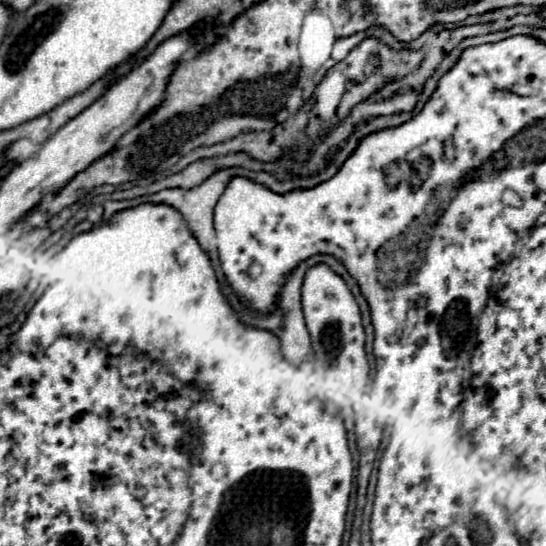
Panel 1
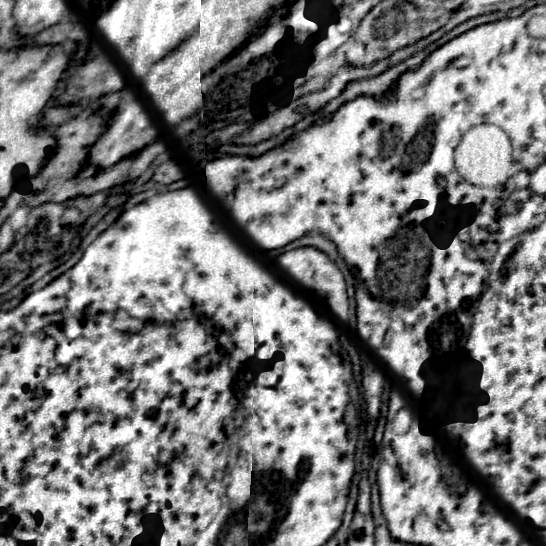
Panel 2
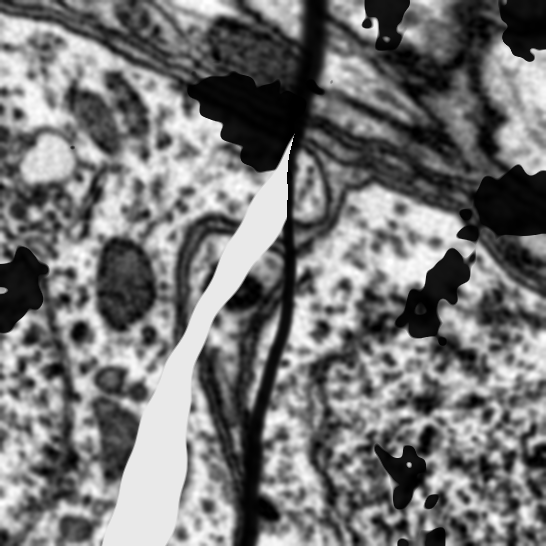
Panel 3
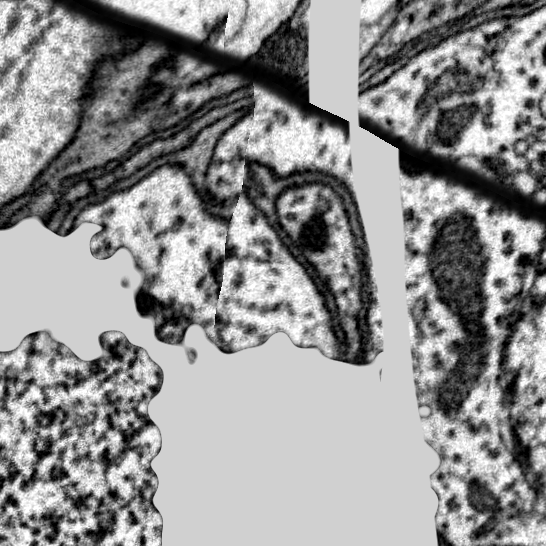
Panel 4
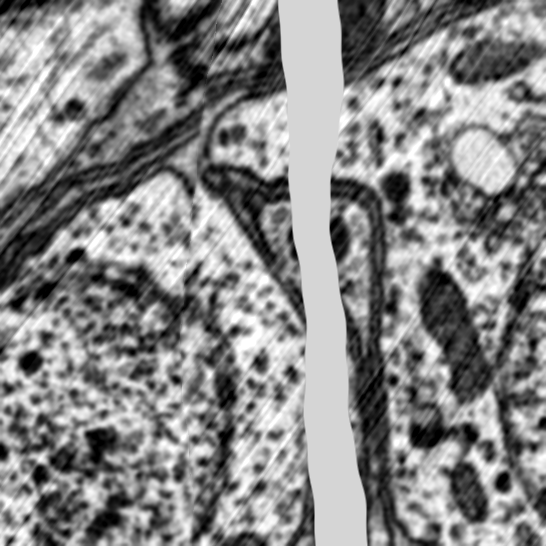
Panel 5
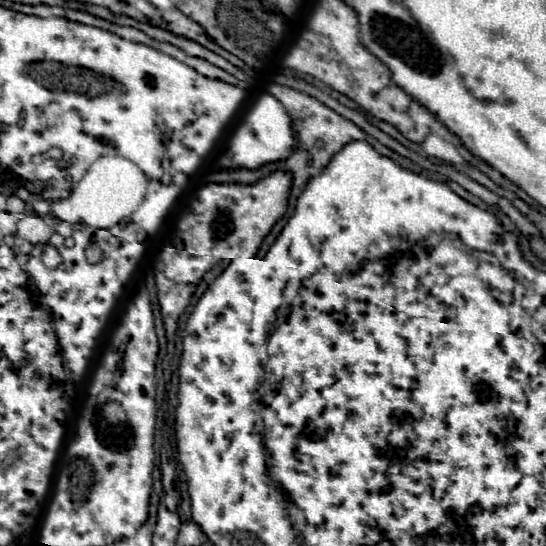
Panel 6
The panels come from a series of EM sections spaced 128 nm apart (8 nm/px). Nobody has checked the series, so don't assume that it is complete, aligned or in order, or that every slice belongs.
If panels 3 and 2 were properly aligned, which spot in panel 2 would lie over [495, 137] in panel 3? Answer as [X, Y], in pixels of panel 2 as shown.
[75, 133]

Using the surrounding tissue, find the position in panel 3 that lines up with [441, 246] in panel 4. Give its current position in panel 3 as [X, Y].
[139, 285]

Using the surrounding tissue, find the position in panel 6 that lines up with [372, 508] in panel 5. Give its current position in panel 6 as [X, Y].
[172, 510]

